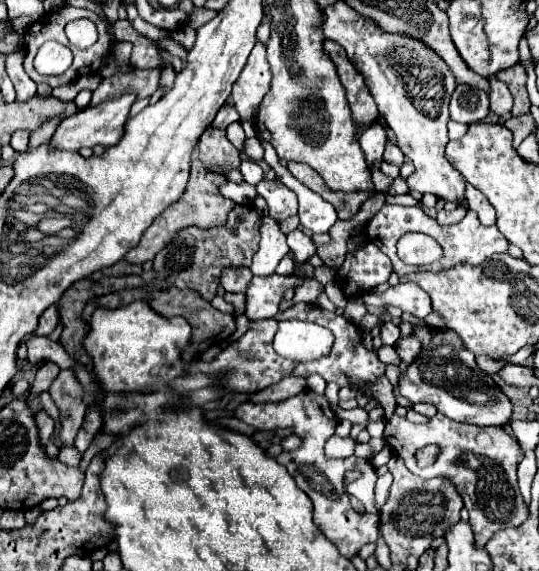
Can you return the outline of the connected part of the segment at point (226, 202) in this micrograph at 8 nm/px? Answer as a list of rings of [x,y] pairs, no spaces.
[[[193,160],[191,178],[189,178],[183,198],[179,202],[175,202],[173,206],[169,206],[163,214],[159,214],[159,218],[155,218],[155,222],[145,230],[139,244],[125,256],[125,260],[131,264],[143,264],[145,260],[153,260],[155,254],[159,250],[163,250],[163,246],[167,246],[167,242],[171,242],[171,238],[175,238],[175,234],[179,234],[179,230],[185,230],[191,226],[197,226],[197,228],[223,226],[223,222],[227,220],[227,214],[235,208],[235,202],[231,198],[225,198],[219,192],[219,186],[223,186],[225,182],[227,182],[227,178],[223,174],[211,174],[209,170],[205,170],[205,166],[199,160]]]

